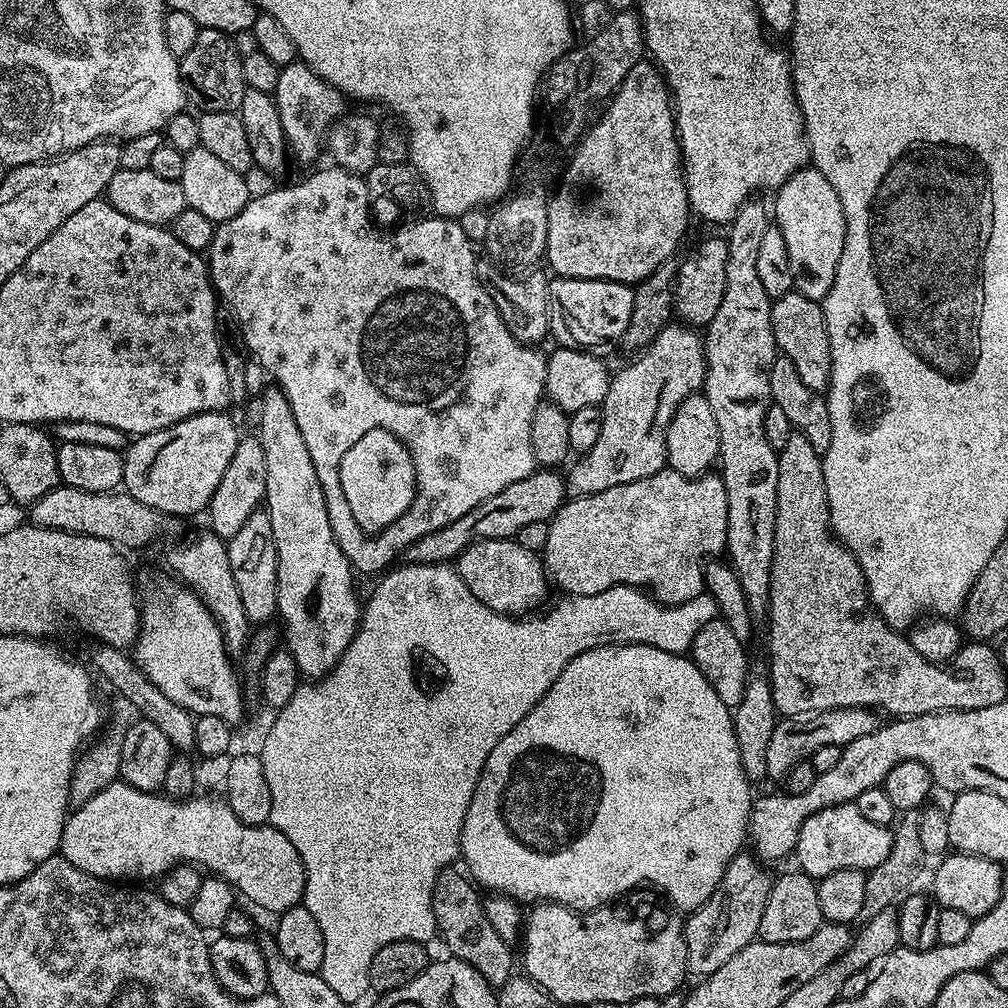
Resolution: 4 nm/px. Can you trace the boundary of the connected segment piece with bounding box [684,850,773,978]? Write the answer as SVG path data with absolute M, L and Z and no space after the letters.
M741 850L726 866L726 874L722 882L710 894L710 898L684 920L684 941L686 942L686 958L689 973L696 978L714 974L718 966L730 962L742 946L752 943L760 935L762 910L766 910L766 902L770 898L773 877L768 876L755 855Z

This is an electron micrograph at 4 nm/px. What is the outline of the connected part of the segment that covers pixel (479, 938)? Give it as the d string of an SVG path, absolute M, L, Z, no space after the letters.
M445 870L434 886L432 905L439 939L444 939L445 946L452 951L449 953L455 959L474 966L474 970L482 974L485 982L493 986L505 984L514 974L513 949L506 942L502 942L494 926L490 926L490 918L486 918L484 901L477 885L463 871L456 871Z

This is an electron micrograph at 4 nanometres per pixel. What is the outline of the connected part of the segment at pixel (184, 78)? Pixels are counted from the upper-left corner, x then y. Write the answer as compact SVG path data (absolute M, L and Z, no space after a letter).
M209 28L200 29L194 47L186 55L179 57L180 85L184 88L187 103L200 112L239 113L246 87L240 57L229 33Z

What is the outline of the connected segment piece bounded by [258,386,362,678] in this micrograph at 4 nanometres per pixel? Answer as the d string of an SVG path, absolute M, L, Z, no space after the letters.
M275 386L265 387L262 393L262 420L258 427L258 439L262 446L262 454L266 454L266 494L264 495L264 504L270 518L270 530L274 530L274 546L276 547L276 557L278 558L278 602L276 610L278 620L284 623L284 632L282 628L282 640L286 643L286 651L292 655L294 662L298 666L301 677L319 678L327 675L336 663L342 658L346 646L354 638L354 634L360 628L360 617L362 615L362 600L356 597L356 584L352 581L354 569L352 563L342 554L342 546L334 538L334 530L330 530L330 514L326 514L326 498L322 494L322 482L318 482L318 470L314 470L314 461L310 458L310 450L306 450L306 441L302 439L302 430L298 430L298 418L294 418L294 410L290 410L290 402L281 388Z

